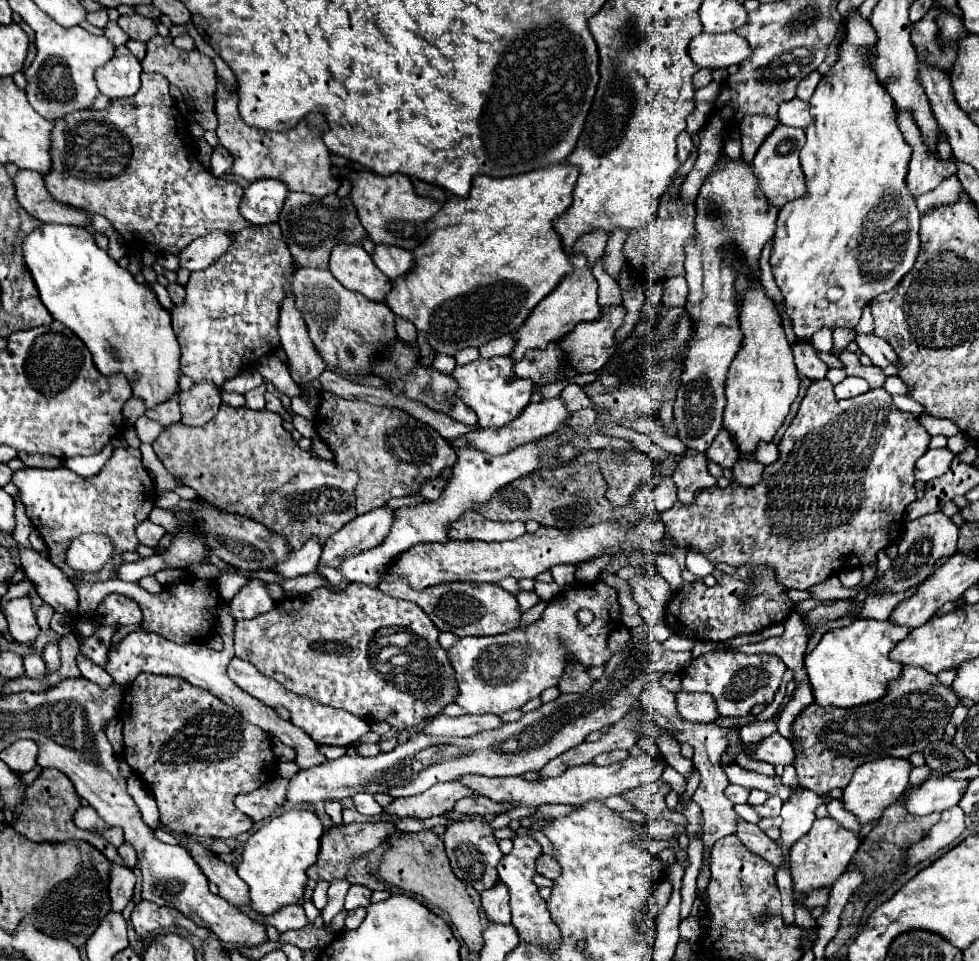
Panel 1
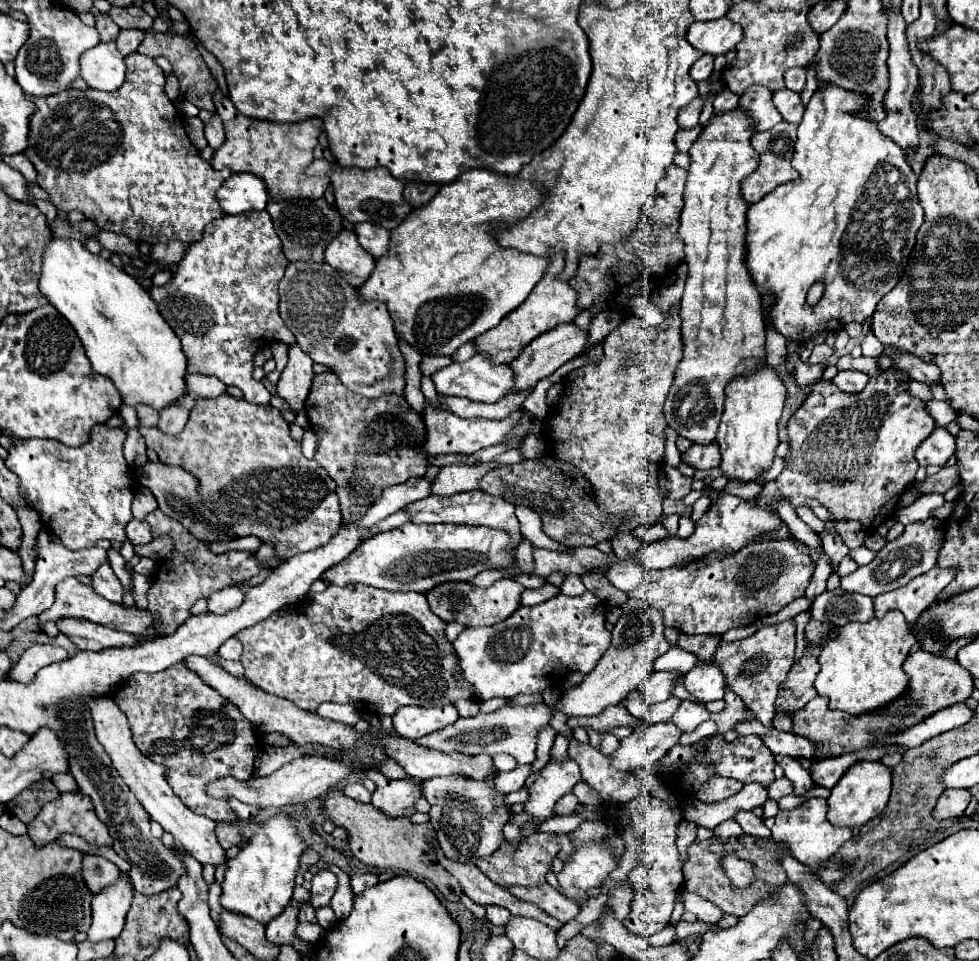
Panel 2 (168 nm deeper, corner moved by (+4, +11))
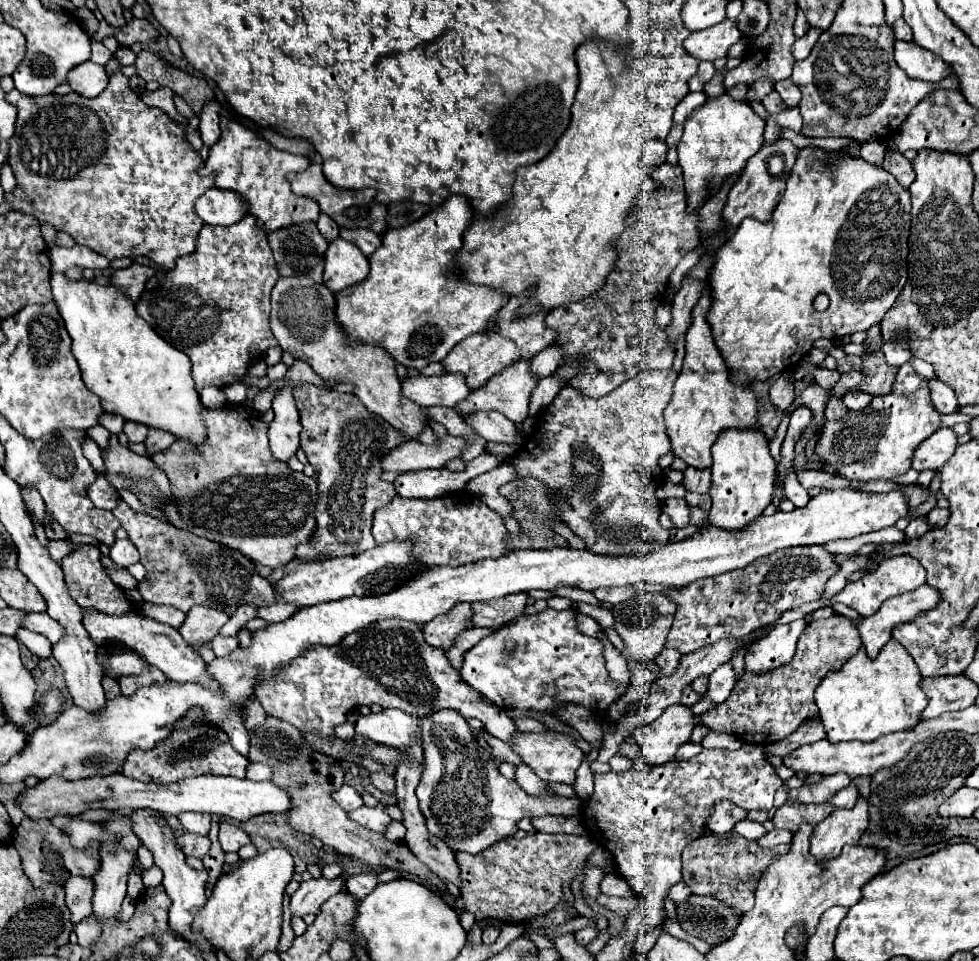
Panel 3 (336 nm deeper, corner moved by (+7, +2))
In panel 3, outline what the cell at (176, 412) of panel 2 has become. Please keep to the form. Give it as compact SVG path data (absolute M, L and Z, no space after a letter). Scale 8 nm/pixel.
M150 428L148 438L144 440L144 446L146 446L148 456L152 456L152 454L156 454L156 452L166 450L166 448L168 448L168 446L170 446L174 440L176 440L176 438L174 438L172 434L162 432L162 430L156 430L156 428Z

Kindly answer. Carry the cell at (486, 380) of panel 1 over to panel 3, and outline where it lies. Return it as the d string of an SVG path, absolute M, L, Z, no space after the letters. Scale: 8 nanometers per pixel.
M438 374L438 376L414 376L402 380L402 392L408 400L420 406L448 406L464 400L470 390L464 374Z

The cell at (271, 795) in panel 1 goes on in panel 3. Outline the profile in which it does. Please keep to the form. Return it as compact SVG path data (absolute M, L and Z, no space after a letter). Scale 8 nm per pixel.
M184 812L184 814L178 816L178 820L188 832L194 832L194 834L200 834L200 836L208 834L210 822L212 822L212 818L208 814L198 814L198 812Z

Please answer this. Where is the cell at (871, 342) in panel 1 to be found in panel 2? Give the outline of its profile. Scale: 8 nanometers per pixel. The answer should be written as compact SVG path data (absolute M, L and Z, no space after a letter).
M885 345L883 355L891 359L891 367L899 367L899 371L907 371L907 375L915 381L923 381L927 385L937 383L941 377L941 371L933 363L923 363L919 357L911 355L909 351L901 351L895 345Z

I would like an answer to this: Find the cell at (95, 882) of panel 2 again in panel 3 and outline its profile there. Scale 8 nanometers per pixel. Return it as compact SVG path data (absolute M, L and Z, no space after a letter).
M72 876L64 884L66 906L72 914L72 924L78 924L86 916L92 914L92 878Z

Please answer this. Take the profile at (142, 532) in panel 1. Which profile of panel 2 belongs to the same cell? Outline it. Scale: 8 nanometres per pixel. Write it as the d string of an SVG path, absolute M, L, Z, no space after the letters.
M131 519L131 521L127 523L127 539L129 539L131 543L135 543L135 545L139 545L139 543L149 543L149 541L153 539L151 529L147 527L145 519L143 519L143 521Z

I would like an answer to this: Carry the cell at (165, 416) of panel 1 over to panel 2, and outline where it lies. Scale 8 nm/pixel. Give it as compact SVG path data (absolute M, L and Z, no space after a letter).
M137 405L137 413L139 413L139 425L157 427L159 411L155 411L151 405Z

